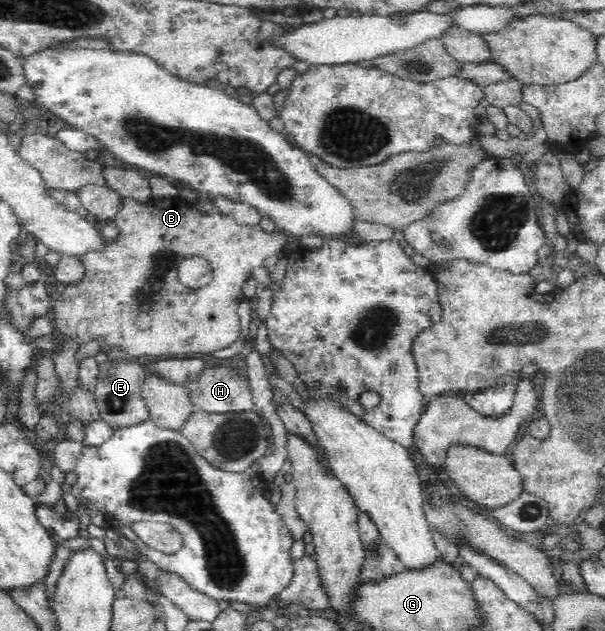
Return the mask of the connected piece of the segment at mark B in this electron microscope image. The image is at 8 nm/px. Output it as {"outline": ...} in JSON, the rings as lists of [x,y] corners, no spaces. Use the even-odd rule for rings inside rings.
{"outline":[[[180,196],[173,197],[151,197],[148,201],[139,202],[135,198],[122,197],[120,202],[119,212],[114,216],[113,222],[119,226],[119,236],[115,240],[105,238],[102,242],[100,249],[91,249],[86,253],[80,254],[78,259],[81,261],[81,266],[85,269],[85,275],[80,278],[79,282],[73,283],[62,289],[56,299],[53,301],[52,316],[51,319],[55,325],[55,335],[59,340],[59,344],[63,344],[65,339],[68,339],[71,335],[77,335],[79,337],[79,344],[87,342],[88,340],[103,340],[103,350],[101,352],[106,355],[112,351],[113,348],[118,348],[120,351],[127,353],[128,355],[139,356],[161,356],[161,358],[183,358],[183,354],[210,354],[215,350],[221,350],[222,348],[229,348],[233,346],[239,338],[241,338],[241,320],[239,319],[238,306],[243,295],[243,284],[249,280],[252,276],[252,272],[255,268],[263,266],[263,262],[270,256],[273,256],[280,251],[286,251],[286,244],[291,239],[287,231],[283,229],[275,229],[274,231],[266,231],[261,227],[260,223],[239,223],[235,221],[235,217],[227,214],[223,214],[218,211],[201,212],[197,210],[194,204],[187,202]],[[194,256],[202,256],[207,259],[212,267],[212,279],[209,284],[200,286],[199,288],[186,287],[178,277],[179,264],[183,262],[183,259],[191,258]]]}

